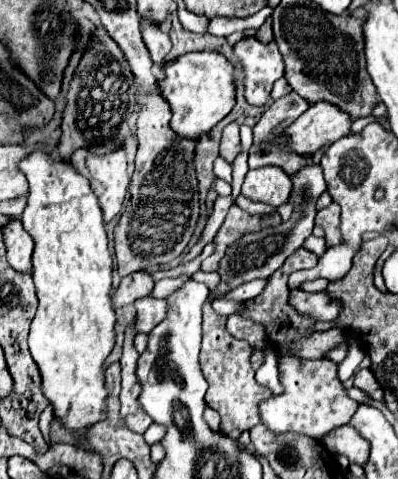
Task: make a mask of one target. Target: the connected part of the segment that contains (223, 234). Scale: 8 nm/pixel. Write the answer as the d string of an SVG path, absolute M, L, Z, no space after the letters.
M231 205L227 219L223 221L223 225L219 227L213 243L215 243L215 251L201 263L201 271L217 271L219 263L229 247L229 243L235 243L237 239L241 239L241 235L247 233L255 233L267 227L275 227L281 223L281 215L275 211L271 215L251 215L247 211L243 211L239 205Z

